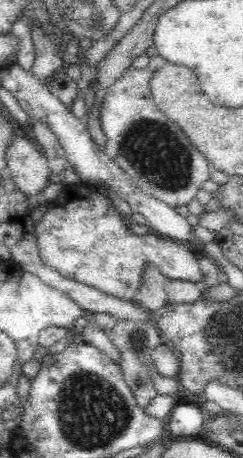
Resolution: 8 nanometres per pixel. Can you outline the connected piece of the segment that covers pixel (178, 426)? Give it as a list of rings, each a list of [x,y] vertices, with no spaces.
[[[182,400],[170,412],[168,419],[170,437],[172,439],[189,435],[199,437],[208,418],[203,407]]]

